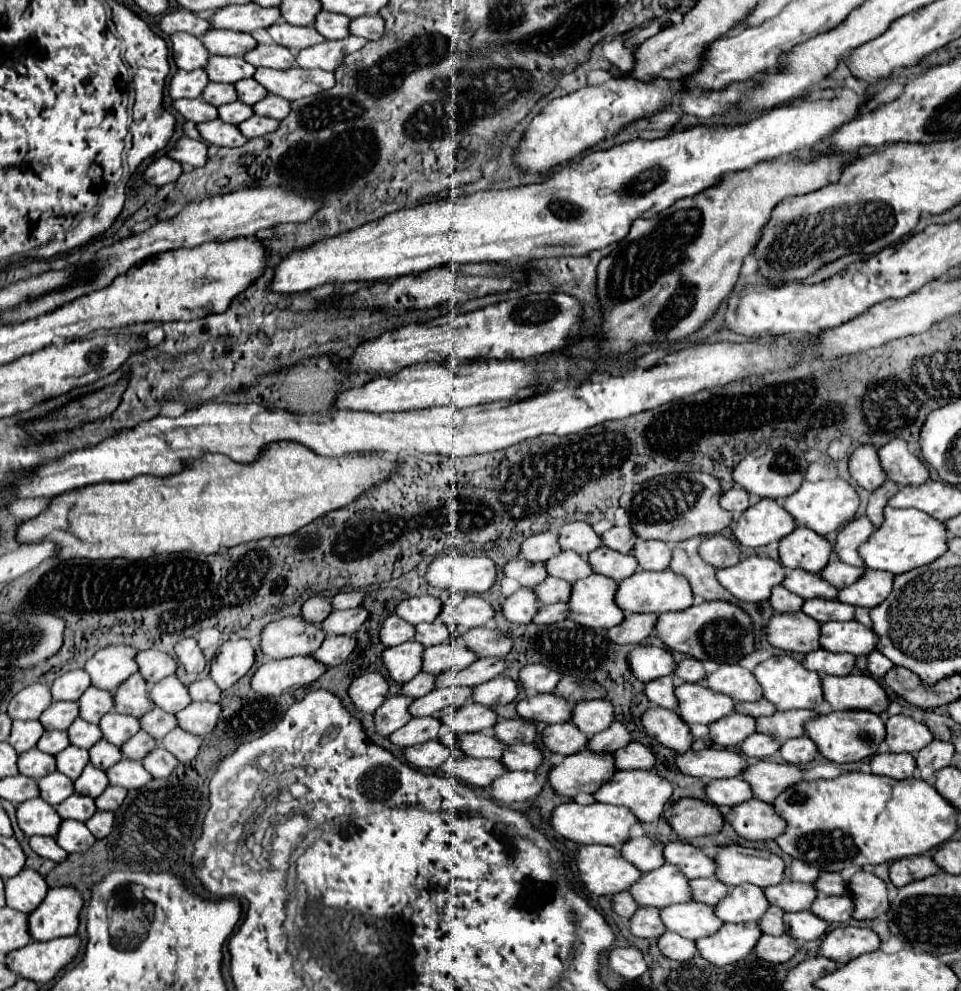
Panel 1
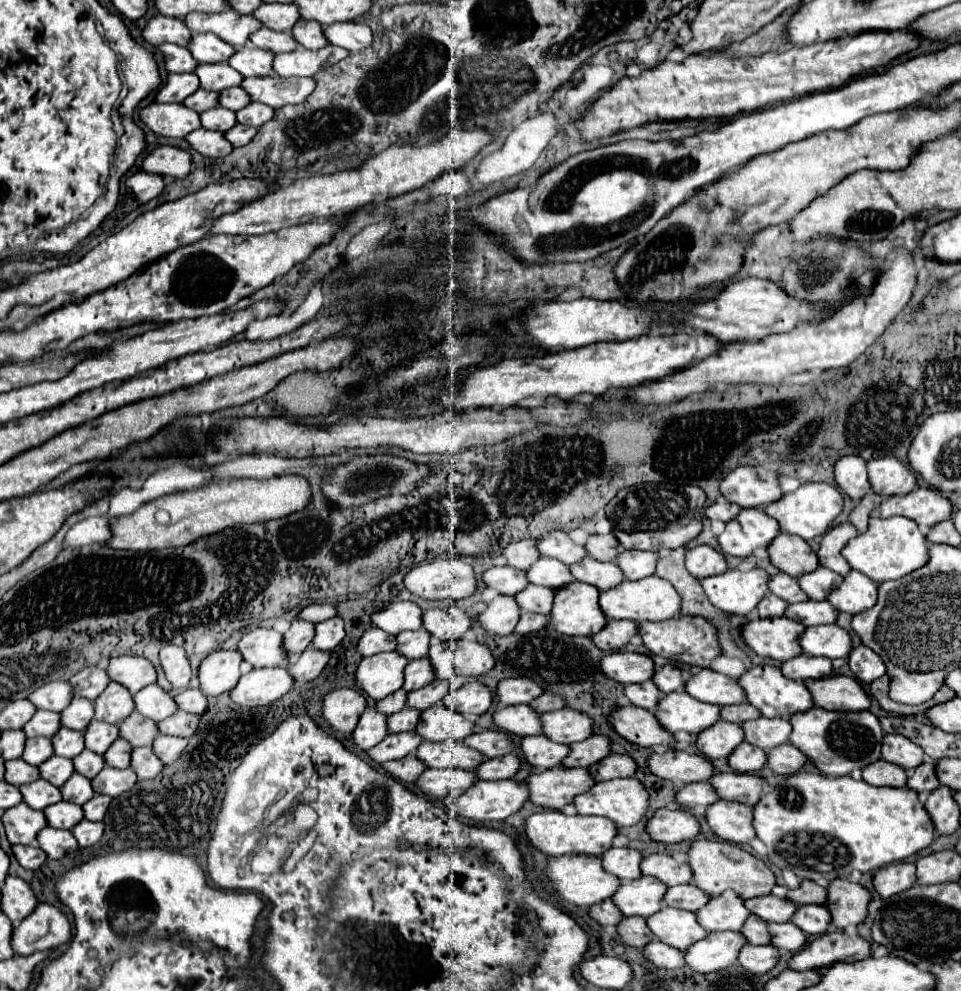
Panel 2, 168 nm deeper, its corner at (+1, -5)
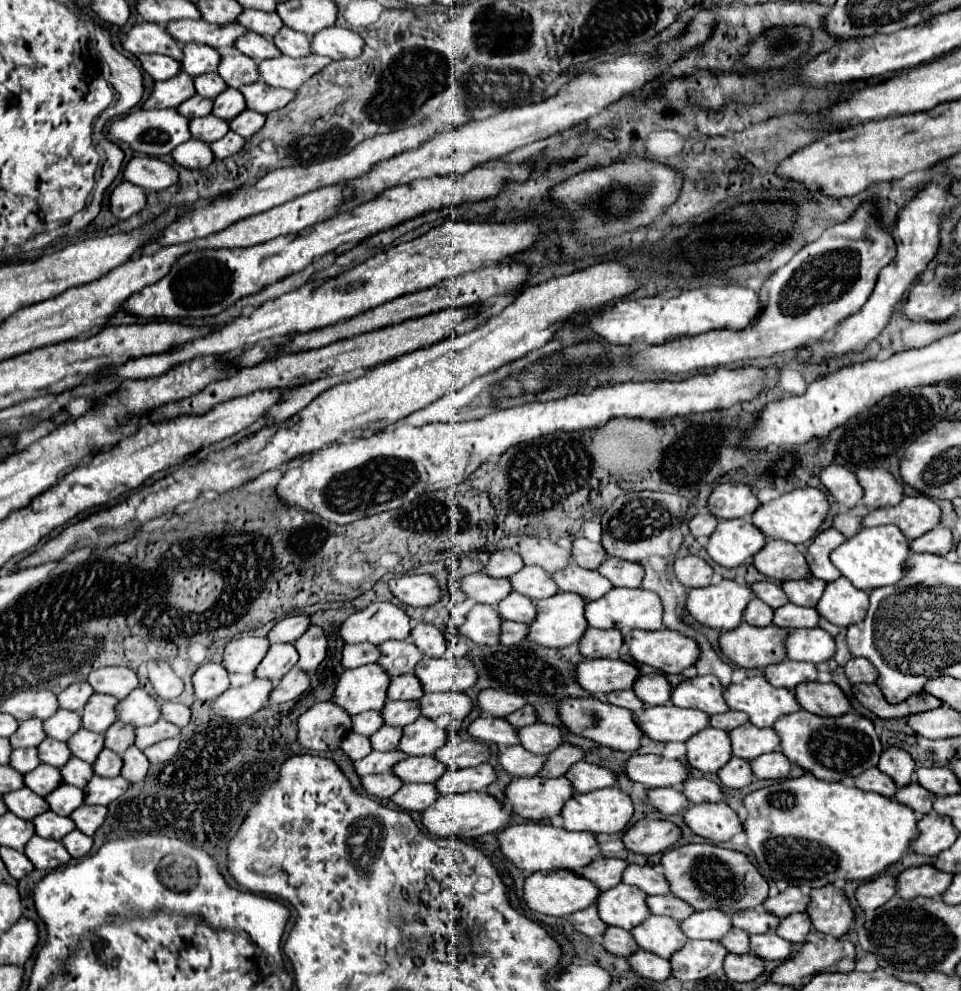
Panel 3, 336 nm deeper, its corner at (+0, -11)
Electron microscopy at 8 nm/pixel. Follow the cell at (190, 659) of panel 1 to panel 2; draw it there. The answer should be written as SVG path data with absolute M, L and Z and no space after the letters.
M164 647L160 651L160 663L166 679L174 689L186 687L190 681L190 663L182 647Z

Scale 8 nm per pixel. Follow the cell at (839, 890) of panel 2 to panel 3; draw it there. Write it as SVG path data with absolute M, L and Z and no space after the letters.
M833 885L811 891L811 905L807 907L807 913L817 931L833 937L845 935L855 921L849 899Z

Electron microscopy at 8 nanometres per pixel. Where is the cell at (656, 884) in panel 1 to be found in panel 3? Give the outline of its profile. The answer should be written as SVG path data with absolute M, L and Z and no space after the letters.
M619 883L617 887L601 893L597 899L597 907L599 917L607 925L623 929L633 929L635 925L643 923L651 913L647 907L647 893L627 883Z

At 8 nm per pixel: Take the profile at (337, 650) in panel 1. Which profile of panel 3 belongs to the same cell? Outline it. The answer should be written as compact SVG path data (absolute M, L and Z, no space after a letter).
M293 667L281 683L271 691L269 703L285 703L291 699L297 699L303 691L307 691L311 685L311 675L299 667Z

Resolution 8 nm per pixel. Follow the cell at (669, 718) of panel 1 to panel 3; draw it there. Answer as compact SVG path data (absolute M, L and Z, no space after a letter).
M567 697L567 701L563 701L563 705L559 705L559 715L561 721L565 723L565 727L569 727L569 731L573 731L575 735L583 735L591 741L597 741L601 745L607 745L611 749L617 751L637 751L641 747L641 741L645 737L645 733L641 731L641 727L633 721L631 711L623 709L623 707L615 707L607 701L601 699L571 699Z

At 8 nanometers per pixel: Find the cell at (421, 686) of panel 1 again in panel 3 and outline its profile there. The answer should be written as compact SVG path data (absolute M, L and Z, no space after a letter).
M365 711L353 717L353 731L363 735L373 735L383 725L381 711Z

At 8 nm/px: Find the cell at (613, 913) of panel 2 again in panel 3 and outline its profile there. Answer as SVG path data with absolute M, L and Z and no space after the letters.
M591 905L591 907L583 909L583 911L577 911L577 913L573 915L573 927L575 927L577 931L581 931L583 935L587 935L587 937L603 935L605 929L607 929L607 925L601 921L595 905Z

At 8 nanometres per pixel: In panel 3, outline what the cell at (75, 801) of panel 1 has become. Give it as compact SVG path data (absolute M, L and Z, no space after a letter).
M47 811L39 817L35 817L33 823L35 823L37 835L47 837L47 839L57 839L57 841L61 841L63 835L67 835L69 831L75 829L75 821L71 817L61 817L53 811Z

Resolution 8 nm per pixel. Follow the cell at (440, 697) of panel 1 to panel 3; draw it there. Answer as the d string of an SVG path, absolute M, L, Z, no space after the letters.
M383 725L383 727L371 737L371 745L373 745L373 749L377 749L377 751L391 751L391 749L397 749L401 737L403 737L403 727Z

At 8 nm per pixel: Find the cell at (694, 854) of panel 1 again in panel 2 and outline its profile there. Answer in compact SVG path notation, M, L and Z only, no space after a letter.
M648 855L640 863L642 875L650 875L666 883L666 887L674 887L680 883L690 883L690 867L688 863L678 863L670 855Z

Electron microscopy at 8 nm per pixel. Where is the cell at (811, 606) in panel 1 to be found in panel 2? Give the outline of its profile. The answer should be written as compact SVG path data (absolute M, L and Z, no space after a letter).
M804 601L790 605L784 617L800 621L806 627L833 624L836 621L836 609L828 601Z

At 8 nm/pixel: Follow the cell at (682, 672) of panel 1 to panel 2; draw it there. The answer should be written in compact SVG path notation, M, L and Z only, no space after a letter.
M672 663L664 665L662 669L658 669L652 677L654 685L662 691L662 693L672 693L672 691L680 691L684 687L684 681L682 681L682 675L680 675L680 669Z

